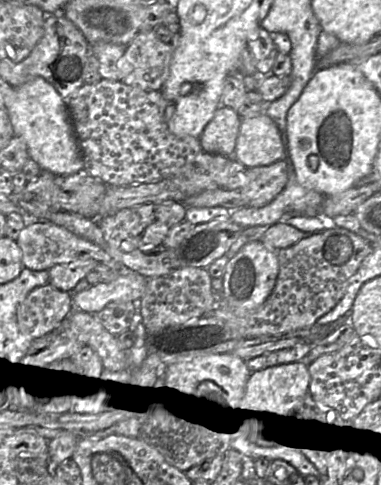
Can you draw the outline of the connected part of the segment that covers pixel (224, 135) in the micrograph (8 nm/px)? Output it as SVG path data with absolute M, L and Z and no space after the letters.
M221 104L200 136L203 151L233 157L240 123L238 112Z

